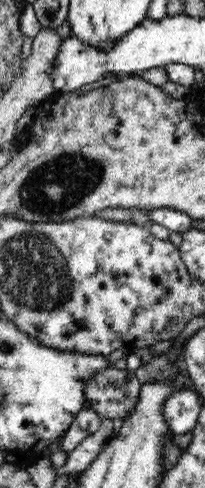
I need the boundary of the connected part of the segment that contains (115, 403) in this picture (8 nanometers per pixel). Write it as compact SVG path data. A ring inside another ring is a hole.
M127 368L95 370L90 378L84 381L82 407L118 422L133 409L140 383L136 373Z

